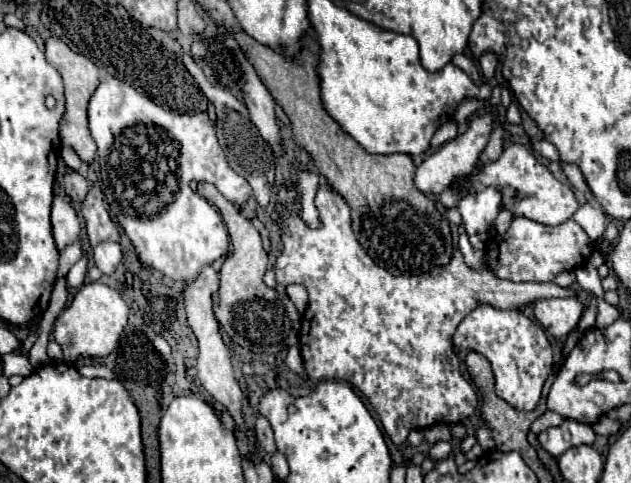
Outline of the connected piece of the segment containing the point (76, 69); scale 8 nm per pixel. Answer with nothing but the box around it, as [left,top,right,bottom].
[46,37,100,165]

